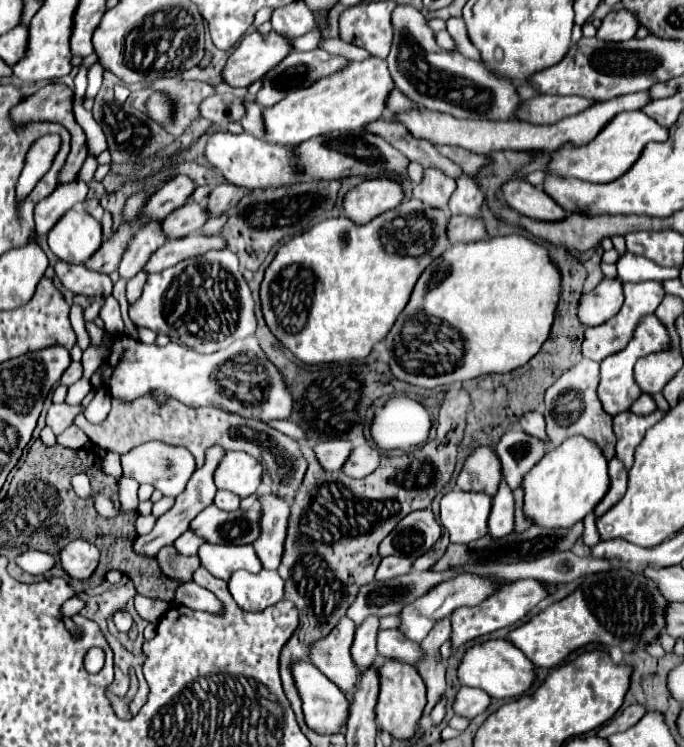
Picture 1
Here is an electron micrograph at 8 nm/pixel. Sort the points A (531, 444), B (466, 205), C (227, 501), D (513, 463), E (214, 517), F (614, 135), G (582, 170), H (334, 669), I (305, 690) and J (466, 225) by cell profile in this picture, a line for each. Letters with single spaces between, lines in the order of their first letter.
A D
B
C
E
F G
H
I
J

